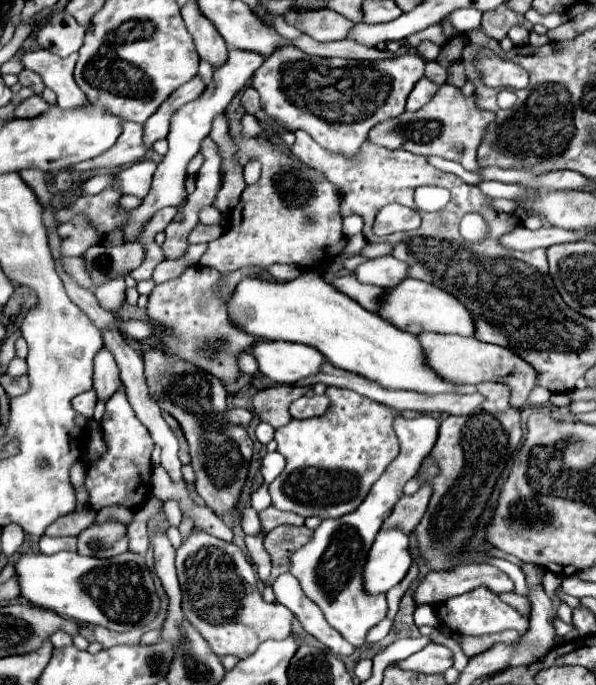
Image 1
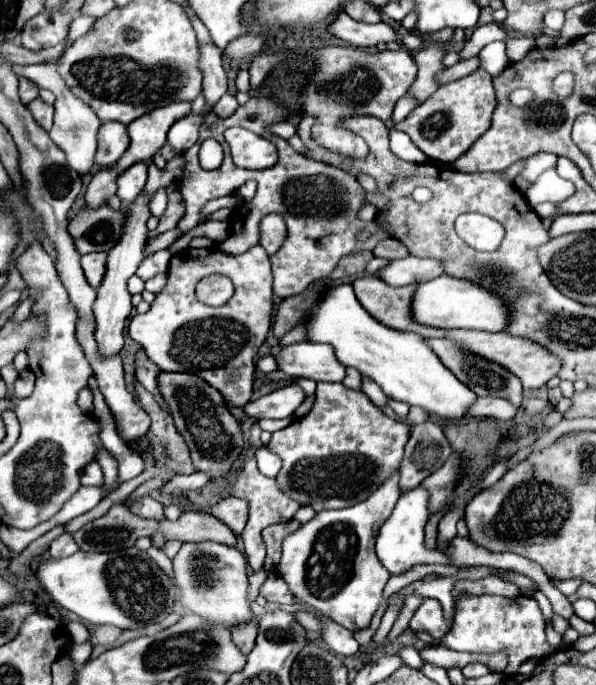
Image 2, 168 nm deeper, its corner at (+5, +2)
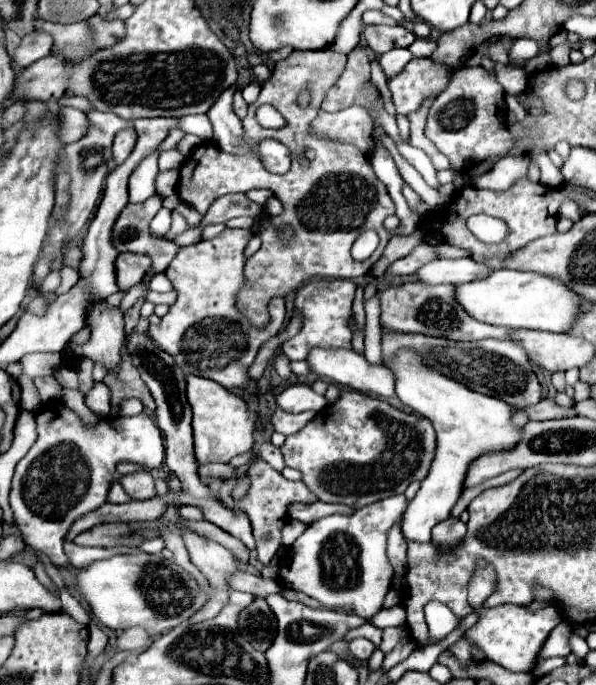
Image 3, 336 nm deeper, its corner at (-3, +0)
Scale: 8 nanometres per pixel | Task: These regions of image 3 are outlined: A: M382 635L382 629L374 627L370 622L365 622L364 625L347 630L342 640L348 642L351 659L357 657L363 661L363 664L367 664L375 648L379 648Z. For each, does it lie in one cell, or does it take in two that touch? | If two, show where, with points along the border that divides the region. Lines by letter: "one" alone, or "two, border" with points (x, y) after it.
A: two, border (348, 642), (356, 636), (363, 636), (376, 647)

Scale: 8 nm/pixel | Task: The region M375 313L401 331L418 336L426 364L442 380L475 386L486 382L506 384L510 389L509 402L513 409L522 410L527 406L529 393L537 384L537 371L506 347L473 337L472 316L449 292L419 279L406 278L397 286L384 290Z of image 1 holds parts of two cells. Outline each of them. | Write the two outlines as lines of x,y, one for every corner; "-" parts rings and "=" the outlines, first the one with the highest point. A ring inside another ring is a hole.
414,278
403,279
397,286
386,288
375,313
401,331
416,336
423,332
473,336
475,331
472,316
456,297
431,283
=
423,332
418,334
425,362
435,375
453,384
479,385
479,383
494,382
506,384
510,389
509,402
513,409
522,410
527,406
527,398
537,384
537,371
534,371
525,360
506,347
478,341
473,336
456,334
438,334

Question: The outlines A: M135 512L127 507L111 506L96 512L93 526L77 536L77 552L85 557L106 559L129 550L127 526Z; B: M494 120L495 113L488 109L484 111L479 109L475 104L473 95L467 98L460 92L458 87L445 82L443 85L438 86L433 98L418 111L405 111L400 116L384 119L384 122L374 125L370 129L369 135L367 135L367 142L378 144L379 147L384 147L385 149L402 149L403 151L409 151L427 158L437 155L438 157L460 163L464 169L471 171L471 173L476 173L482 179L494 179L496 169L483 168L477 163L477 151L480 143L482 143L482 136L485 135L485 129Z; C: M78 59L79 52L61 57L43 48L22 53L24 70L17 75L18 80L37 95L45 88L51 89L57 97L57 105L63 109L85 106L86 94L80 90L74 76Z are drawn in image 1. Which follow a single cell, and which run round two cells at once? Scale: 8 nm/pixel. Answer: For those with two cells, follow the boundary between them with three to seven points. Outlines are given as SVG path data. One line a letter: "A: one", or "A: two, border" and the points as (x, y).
A: two, border (93, 525), (101, 524), (108, 520), (116, 520), (126, 526)
B: one
C: two, border (24, 69), (34, 70), (41, 78), (45, 87)

